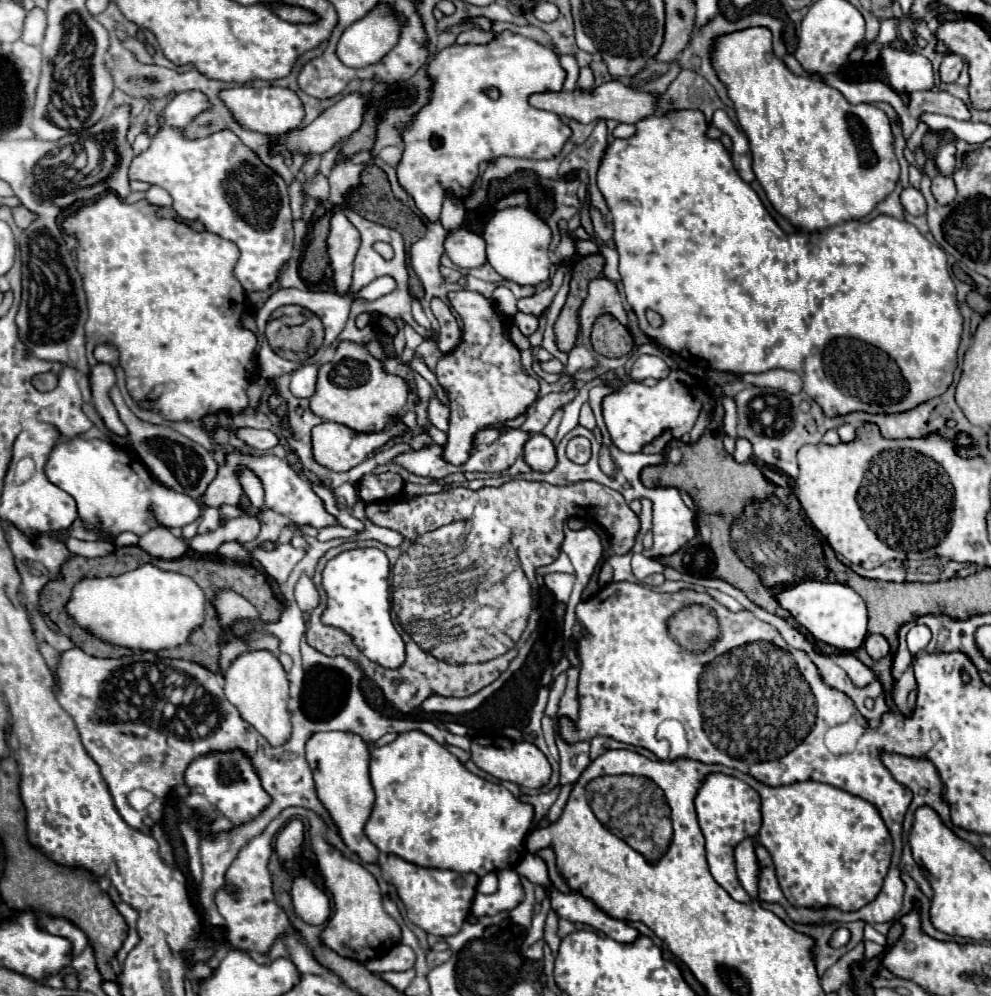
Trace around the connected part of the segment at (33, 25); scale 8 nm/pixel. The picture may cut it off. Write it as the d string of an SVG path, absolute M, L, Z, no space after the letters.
M32 9L24 21L24 35L22 41L28 45L40 45L44 39L46 29L46 15L42 9Z

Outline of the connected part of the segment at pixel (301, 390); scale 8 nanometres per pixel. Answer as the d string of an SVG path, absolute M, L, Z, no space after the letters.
M302 365L300 369L296 369L292 373L292 381L290 381L292 395L294 397L312 397L314 387L316 387L316 373L318 373L316 365Z

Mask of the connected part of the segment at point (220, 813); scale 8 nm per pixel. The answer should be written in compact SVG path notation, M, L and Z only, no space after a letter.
M240 751L230 753L210 753L206 757L198 757L190 763L186 771L186 785L190 793L184 799L184 805L200 811L202 817L210 817L210 825L202 825L210 831L230 831L234 825L252 821L268 803L268 793L260 787L260 779L254 773L250 759Z

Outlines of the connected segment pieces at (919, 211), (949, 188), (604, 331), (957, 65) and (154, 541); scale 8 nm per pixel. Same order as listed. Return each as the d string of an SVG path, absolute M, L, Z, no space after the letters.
M906 187L900 193L900 203L902 203L904 211L910 215L924 215L926 213L926 201L924 201L922 193L914 187Z
M934 177L932 179L932 195L936 197L936 201L940 205L948 205L952 203L952 199L956 199L956 187L954 187L954 179L952 177Z
M604 315L594 323L592 347L598 355L622 357L622 355L628 355L632 351L634 341L632 341L632 335L628 333L626 327L622 327L610 315Z
M952 53L946 55L940 65L940 79L946 83L954 83L958 79L962 67L964 67L964 61L960 55L952 55Z
M164 527L152 529L146 535L142 535L138 545L144 551L148 551L152 557L158 557L158 559L178 559L186 553L186 541L175 537Z

